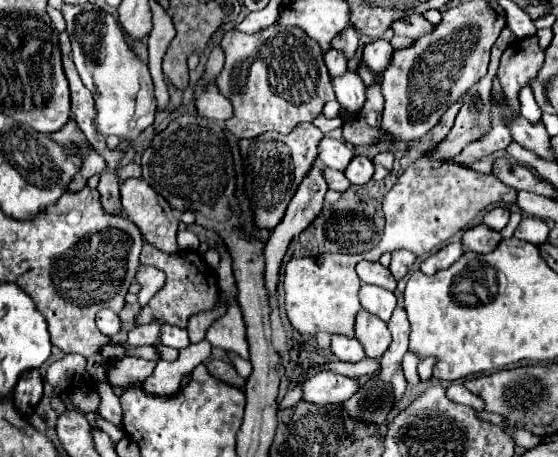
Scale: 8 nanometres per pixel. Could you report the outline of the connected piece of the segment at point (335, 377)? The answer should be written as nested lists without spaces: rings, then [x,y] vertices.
[[[323,370],[303,382],[303,400],[313,404],[343,402],[349,400],[357,388],[359,382],[355,378],[347,378],[337,372]]]

